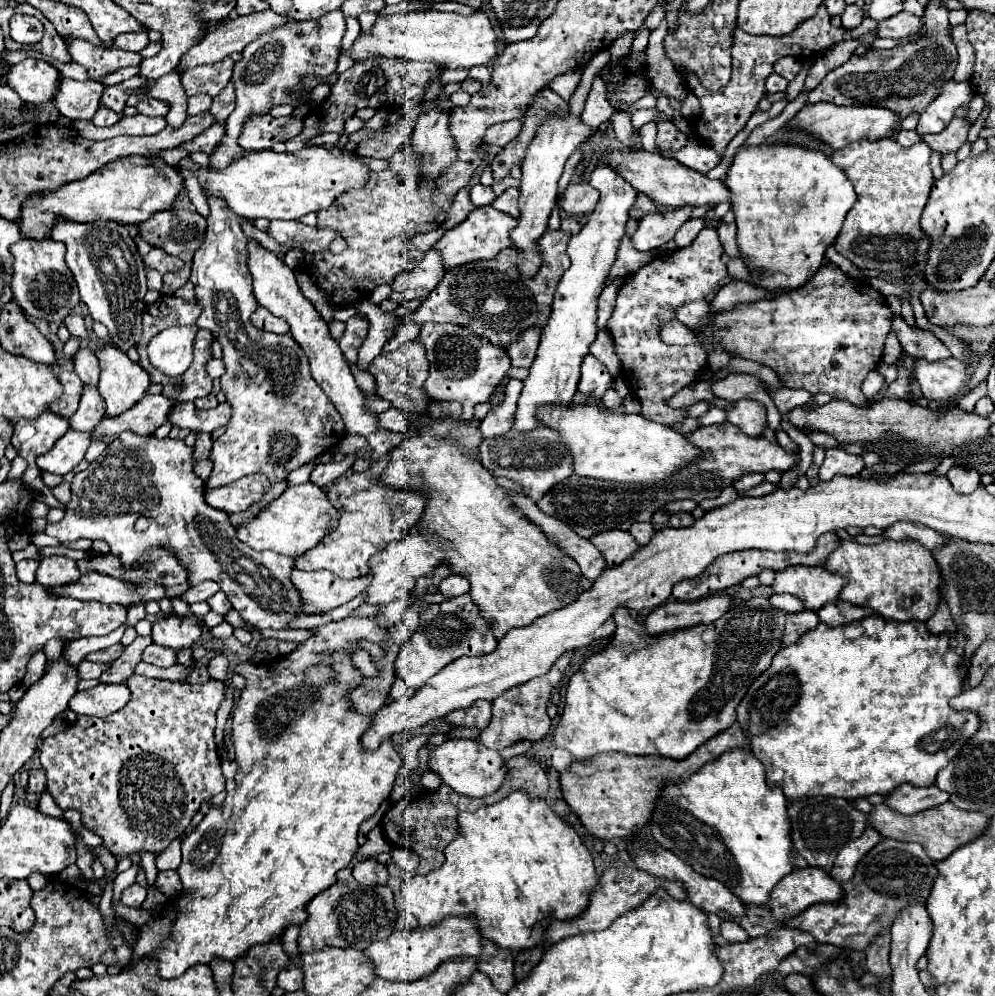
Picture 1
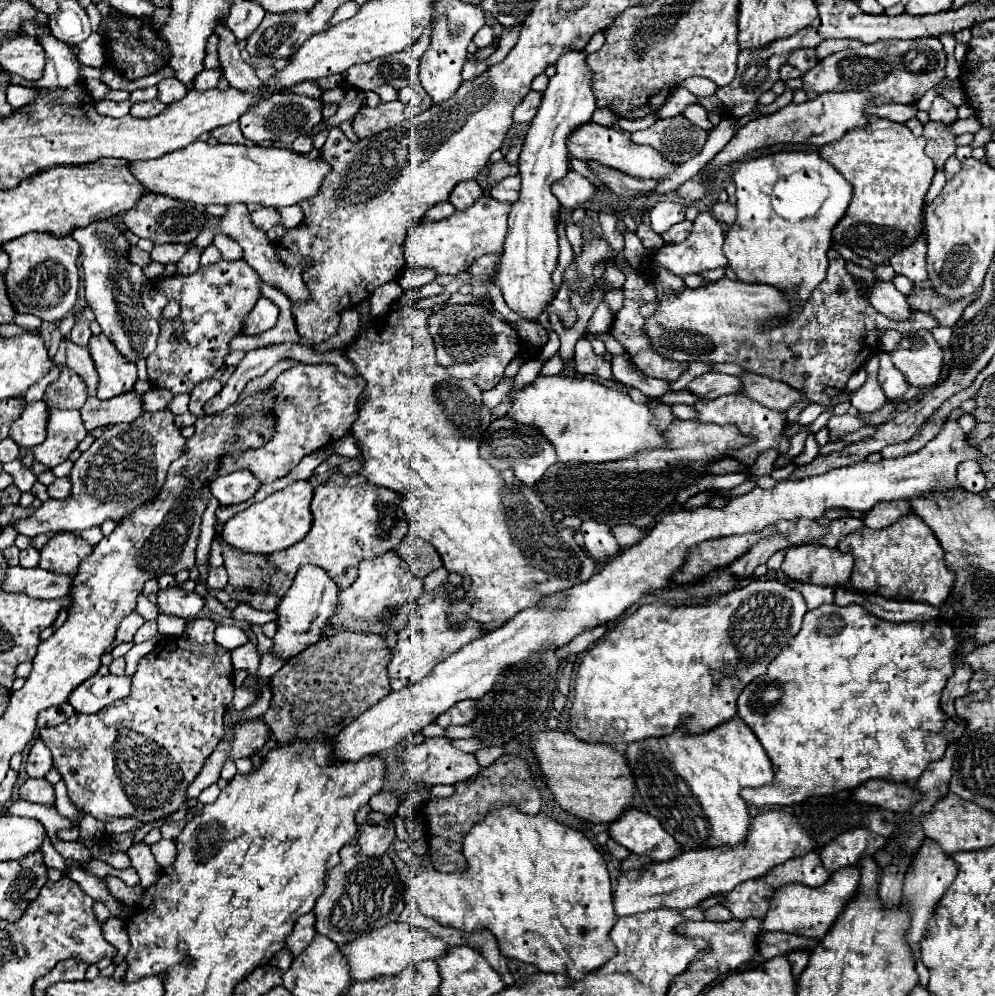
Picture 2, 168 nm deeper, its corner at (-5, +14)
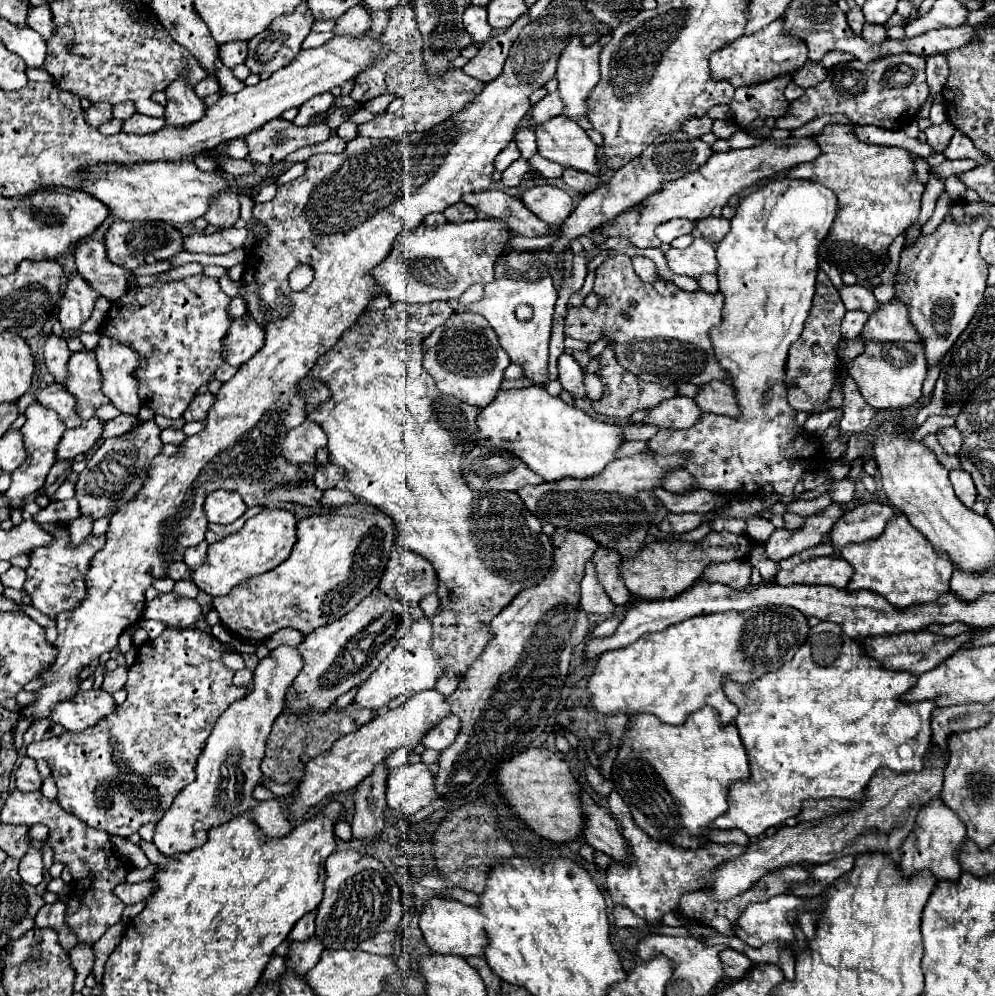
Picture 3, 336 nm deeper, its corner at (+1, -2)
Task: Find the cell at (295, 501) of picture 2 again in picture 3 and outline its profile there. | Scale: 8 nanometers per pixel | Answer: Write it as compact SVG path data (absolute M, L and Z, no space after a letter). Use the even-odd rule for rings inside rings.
M261 510L257 516L249 518L245 526L223 538L221 542L209 544L207 560L193 572L193 582L197 588L209 596L223 596L233 586L241 584L243 580L269 572L271 568L277 568L281 562L287 560L293 544L295 544L295 526L297 520L293 512L287 510Z

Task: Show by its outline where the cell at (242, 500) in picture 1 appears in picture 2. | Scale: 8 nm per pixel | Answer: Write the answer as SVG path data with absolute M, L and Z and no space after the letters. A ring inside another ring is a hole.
M237 470L229 476L217 476L211 482L211 492L223 506L231 506L253 498L259 486L261 482L249 470Z

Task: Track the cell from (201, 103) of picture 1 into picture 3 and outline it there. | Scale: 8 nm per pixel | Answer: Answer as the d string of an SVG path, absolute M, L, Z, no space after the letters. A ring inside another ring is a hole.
M207 76L207 78L203 78L203 80L195 86L195 94L197 94L199 98L205 98L205 96L215 94L215 92L219 92L219 82L217 82L215 76Z

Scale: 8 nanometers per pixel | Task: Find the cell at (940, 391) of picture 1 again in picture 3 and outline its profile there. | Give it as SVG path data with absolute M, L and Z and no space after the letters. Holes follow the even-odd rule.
M863 340L865 352L847 364L847 374L859 386L865 402L877 410L901 410L921 398L921 386L927 374L921 342L877 342Z

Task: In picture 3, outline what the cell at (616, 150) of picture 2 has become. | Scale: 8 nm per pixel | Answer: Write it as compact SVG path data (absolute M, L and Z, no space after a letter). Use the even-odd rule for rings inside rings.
M557 116L555 120L547 120L547 124L539 124L535 134L537 148L543 158L589 174L599 172L595 158L597 146L577 122Z

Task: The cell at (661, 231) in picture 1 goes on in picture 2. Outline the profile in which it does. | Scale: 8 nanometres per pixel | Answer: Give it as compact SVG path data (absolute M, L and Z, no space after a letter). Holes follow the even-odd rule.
M669 200L657 202L649 210L651 230L657 232L657 234L661 234L661 232L669 230L673 224L683 222L685 220L685 210L687 210L687 206L685 204L679 204L679 202L669 202Z

